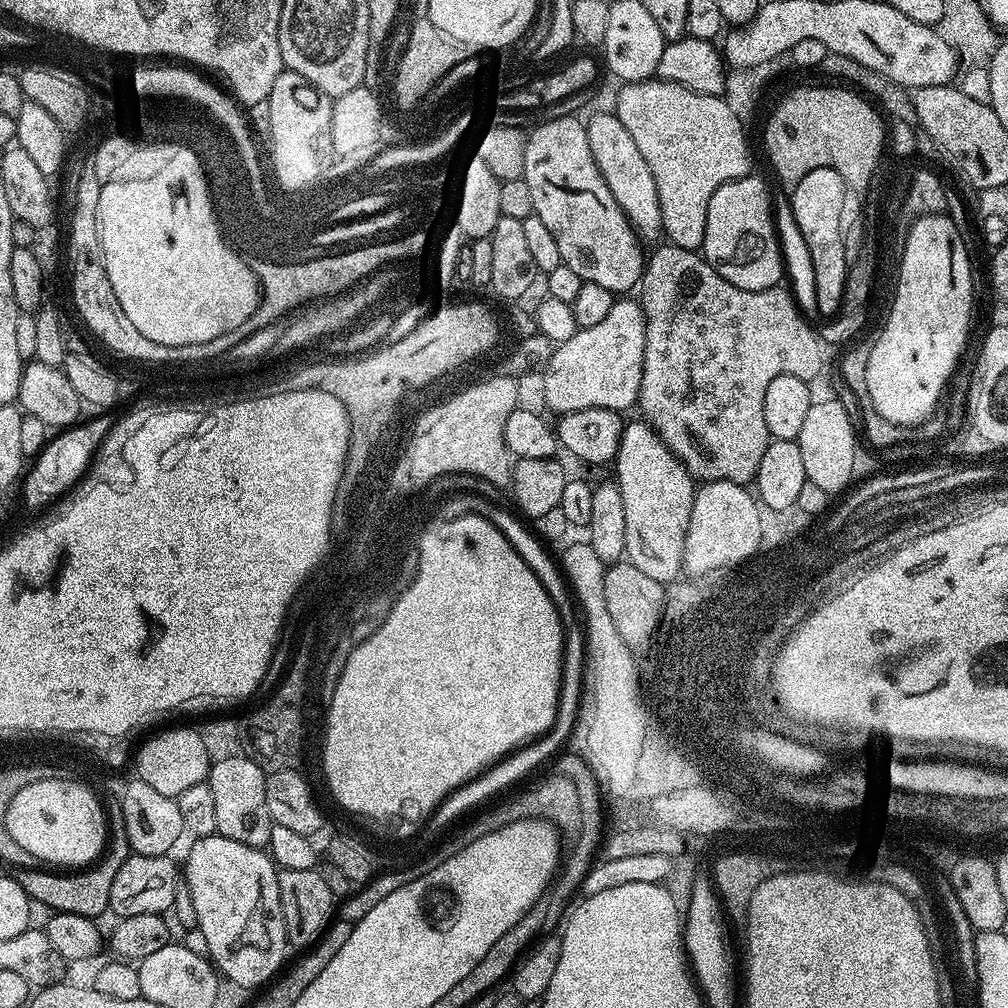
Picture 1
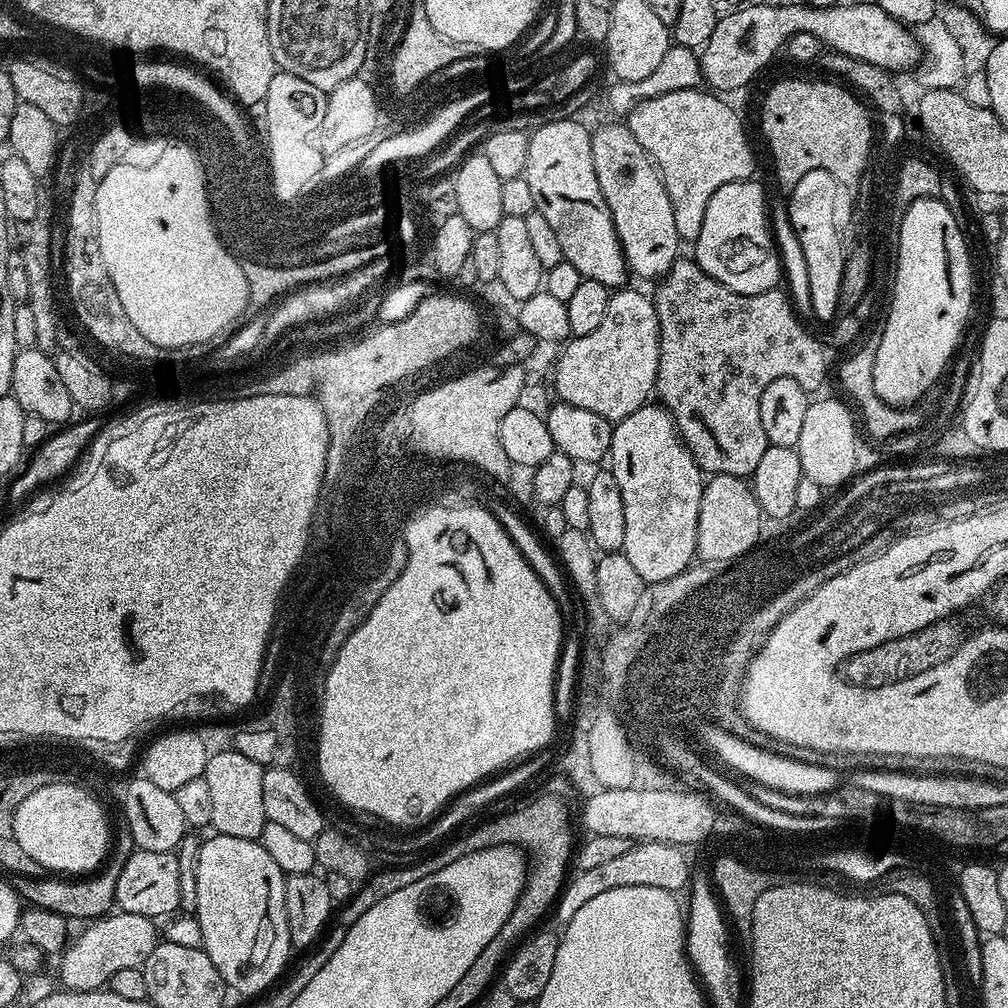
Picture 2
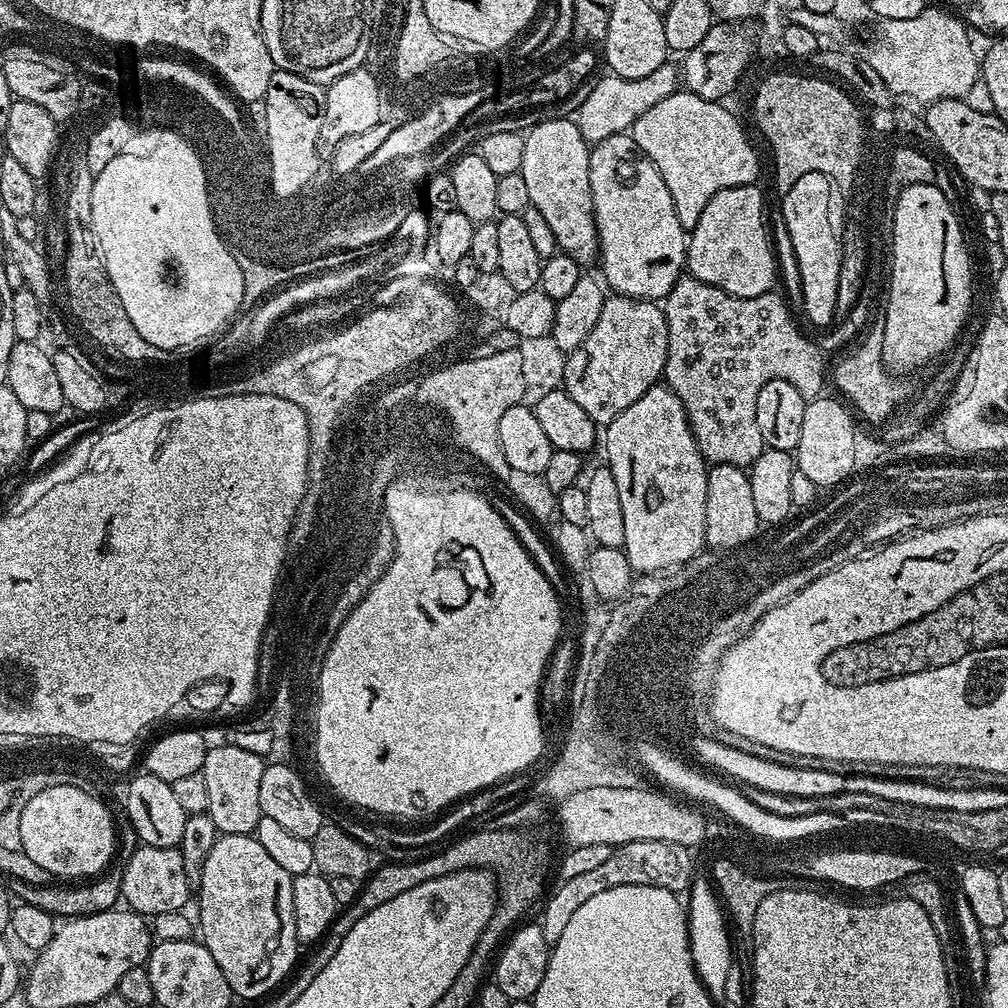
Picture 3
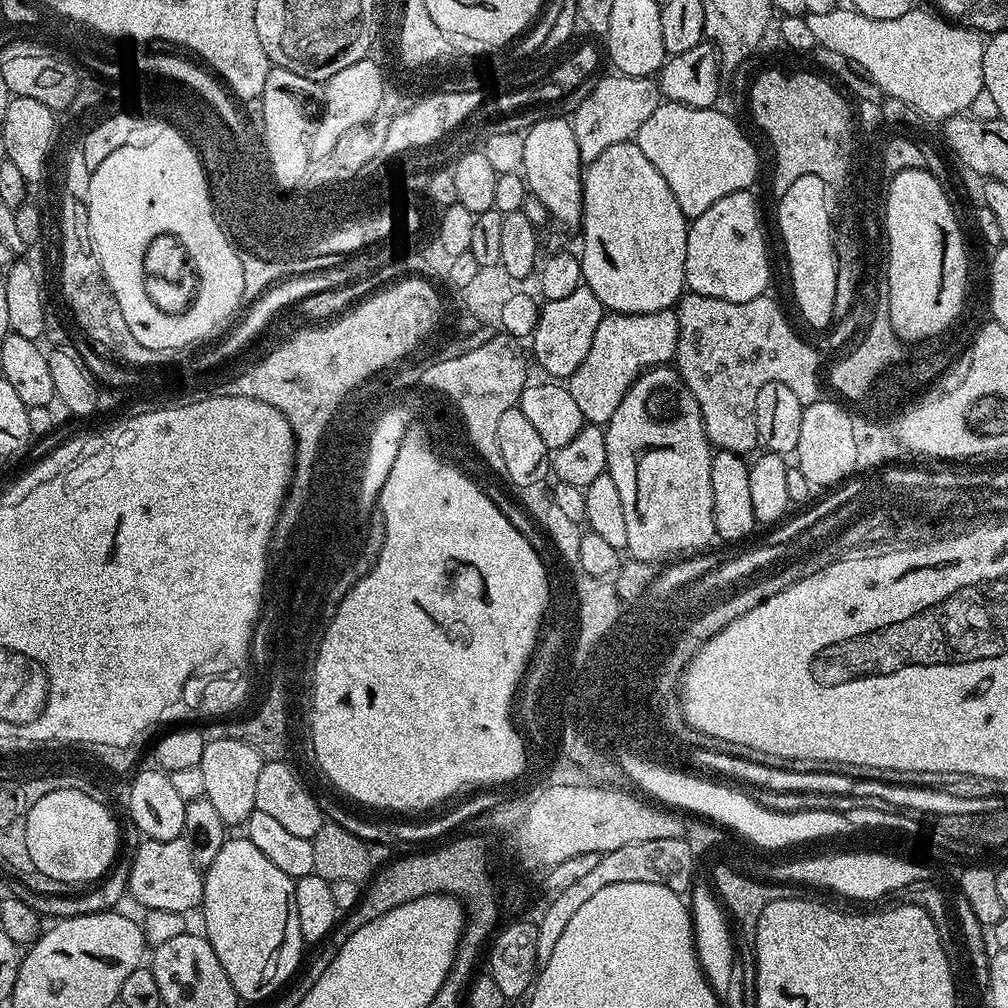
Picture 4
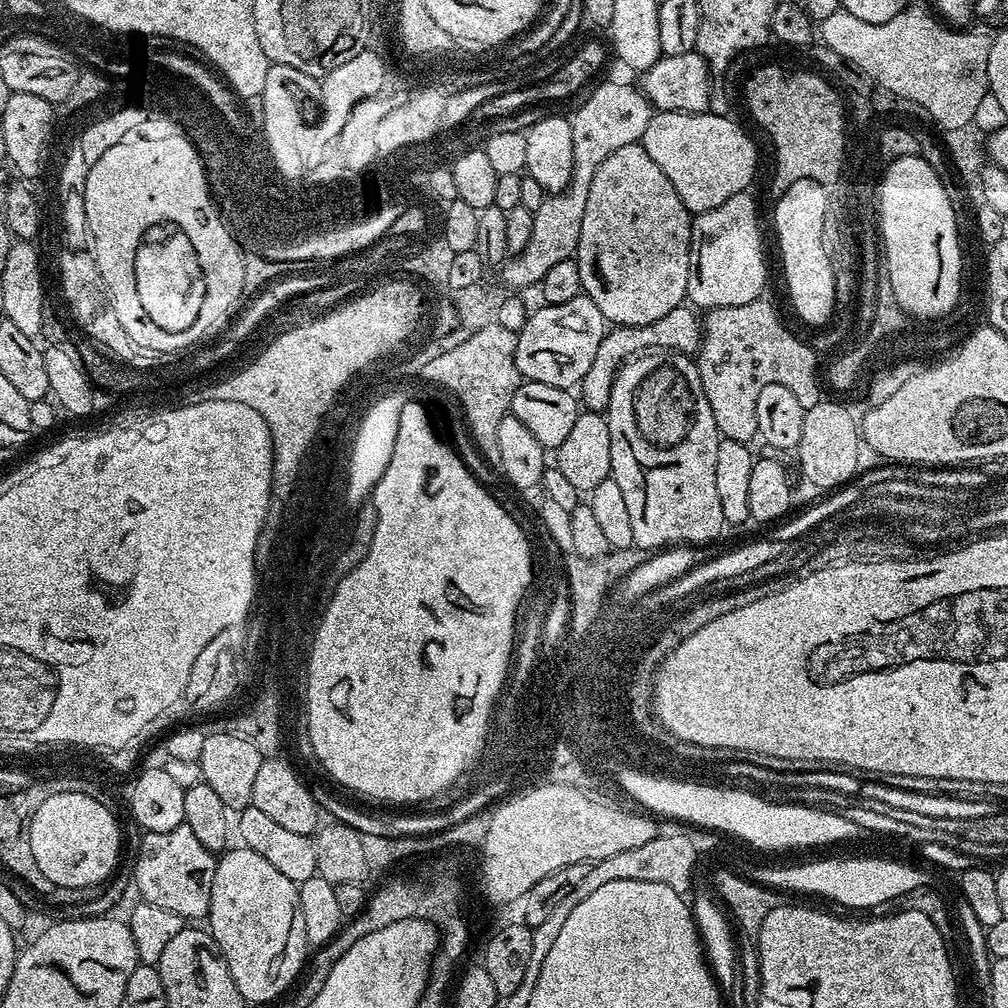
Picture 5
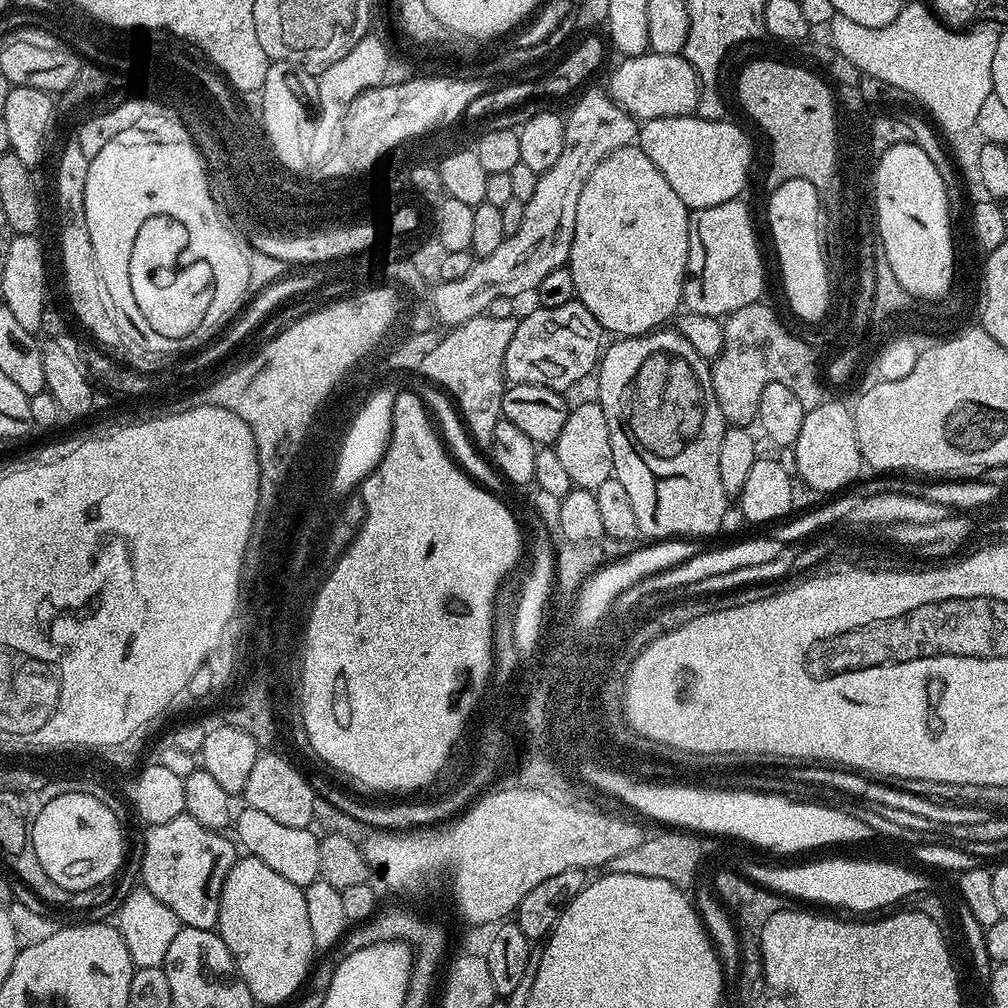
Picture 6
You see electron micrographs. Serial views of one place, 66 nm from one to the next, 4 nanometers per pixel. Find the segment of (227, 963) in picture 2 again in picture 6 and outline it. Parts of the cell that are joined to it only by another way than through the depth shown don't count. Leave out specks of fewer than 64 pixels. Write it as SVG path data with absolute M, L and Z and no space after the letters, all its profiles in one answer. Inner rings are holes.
M244 854L232 865L220 891L216 928L257 1005L291 1001L305 987L318 950L306 919L304 889L286 882L266 862Z

